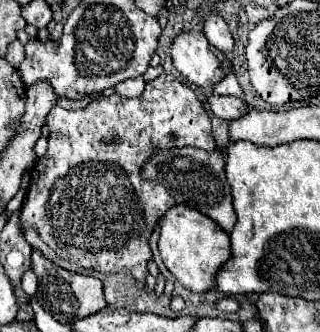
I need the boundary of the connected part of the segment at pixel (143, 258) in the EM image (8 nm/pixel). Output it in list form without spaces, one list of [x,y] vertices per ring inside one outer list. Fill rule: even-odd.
[[[161,73],[157,79],[153,79],[151,83],[145,85],[145,91],[141,97],[135,97],[135,99],[125,99],[125,97],[119,97],[117,93],[111,95],[111,97],[101,97],[97,101],[91,101],[85,109],[77,109],[77,111],[67,111],[59,105],[55,105],[49,115],[47,115],[47,127],[51,129],[49,133],[49,149],[47,153],[37,159],[37,163],[33,165],[31,169],[31,183],[29,183],[29,189],[27,189],[27,195],[25,195],[25,201],[23,201],[23,209],[21,209],[21,215],[19,215],[19,223],[21,223],[21,231],[25,231],[27,227],[33,227],[39,237],[65,261],[81,267],[81,269],[87,269],[87,271],[95,271],[95,273],[105,273],[105,275],[131,275],[135,277],[137,281],[145,283],[147,275],[149,275],[149,261],[153,259],[153,253],[151,253],[151,247],[149,247],[149,237],[159,221],[159,217],[163,217],[163,213],[175,205],[173,197],[163,189],[163,185],[159,183],[147,183],[139,177],[139,171],[143,167],[143,163],[153,155],[153,149],[155,147],[199,147],[199,149],[205,149],[205,151],[215,151],[215,141],[213,141],[213,135],[211,135],[211,121],[209,121],[209,115],[203,107],[203,103],[197,99],[195,91],[185,85],[183,81],[175,79],[173,75],[167,75],[167,73]]]

